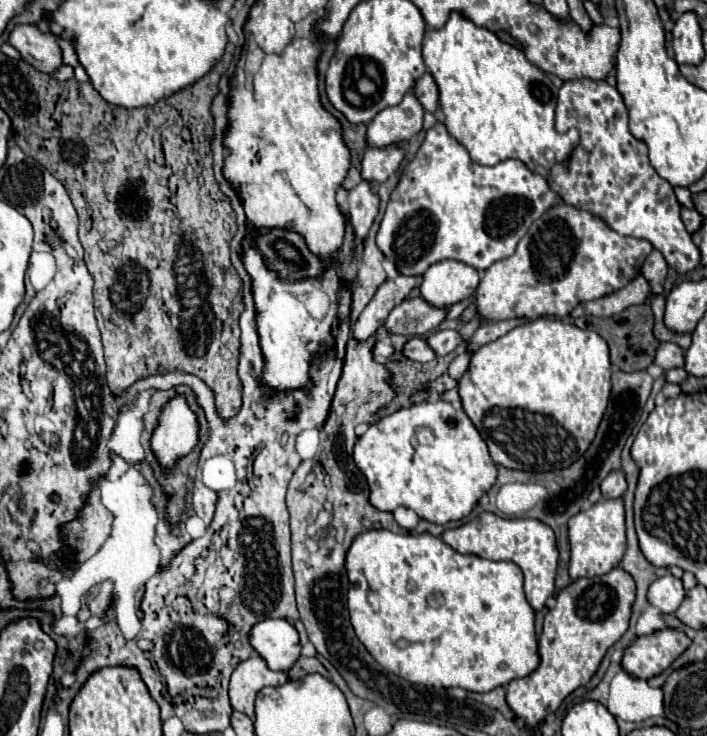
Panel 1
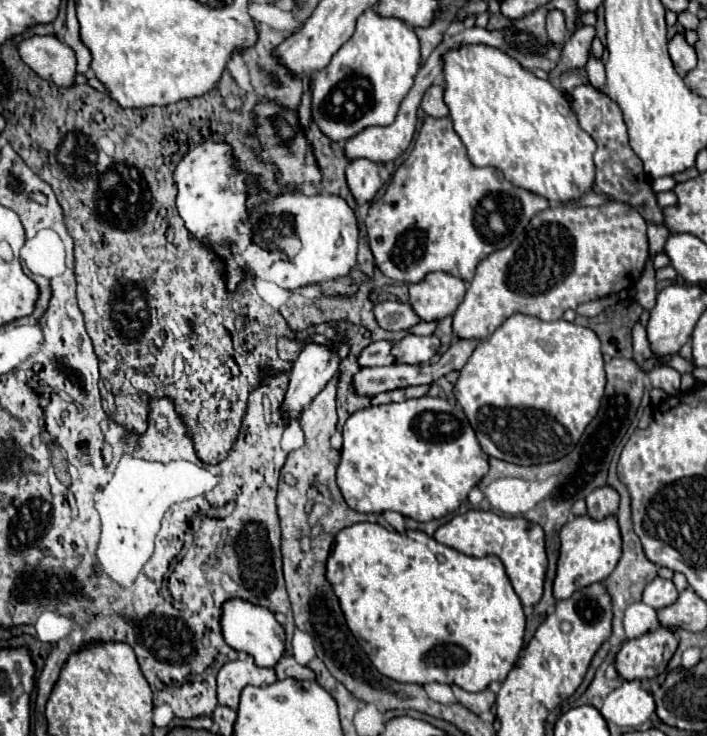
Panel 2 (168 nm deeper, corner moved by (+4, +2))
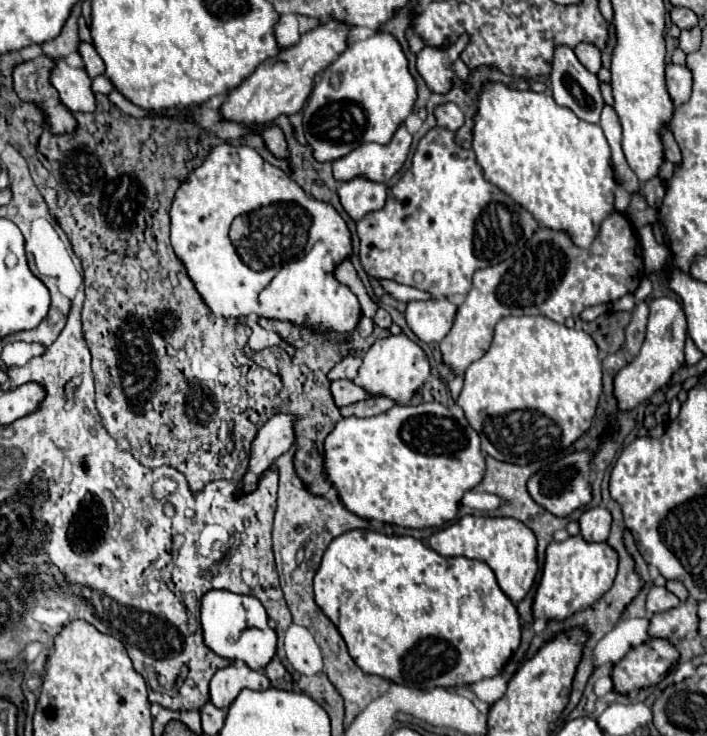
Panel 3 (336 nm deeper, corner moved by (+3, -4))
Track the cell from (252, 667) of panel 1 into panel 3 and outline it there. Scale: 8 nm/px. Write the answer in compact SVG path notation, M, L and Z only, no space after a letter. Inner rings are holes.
M237 661L229 667L219 669L211 683L209 683L209 701L227 711L229 705L235 701L235 697L241 693L241 689L253 689L253 691L263 691L269 689L269 679L261 671L249 669L245 663Z

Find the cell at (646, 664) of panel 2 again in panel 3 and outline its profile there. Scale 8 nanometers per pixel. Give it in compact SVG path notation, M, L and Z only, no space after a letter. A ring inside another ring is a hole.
M649 639L633 647L617 665L613 665L613 687L627 695L633 689L657 685L679 661L679 651L667 639Z

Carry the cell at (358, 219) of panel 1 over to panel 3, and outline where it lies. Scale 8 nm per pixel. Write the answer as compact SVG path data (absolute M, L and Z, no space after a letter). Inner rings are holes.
M245 145L215 147L205 163L177 189L169 215L173 251L213 315L225 319L243 315L281 319L309 331L321 331L325 337L333 333L349 335L357 327L361 319L359 301L333 277L335 265L351 255L351 233L345 221L329 203L311 199L283 169L263 161L255 149ZM237 219L243 221L243 225L237 223L237 227L241 227L239 245L229 237L231 225Z

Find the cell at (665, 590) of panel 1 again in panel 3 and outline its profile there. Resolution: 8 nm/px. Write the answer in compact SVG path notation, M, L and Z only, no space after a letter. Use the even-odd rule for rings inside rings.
M651 587L649 595L647 595L647 611L649 613L659 613L659 611L667 611L679 605L679 599L669 593L665 587Z

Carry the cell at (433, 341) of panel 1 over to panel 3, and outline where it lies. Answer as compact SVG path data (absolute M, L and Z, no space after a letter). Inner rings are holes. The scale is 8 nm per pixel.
M399 333L379 339L369 347L369 351L363 355L363 363L353 383L365 389L371 397L387 397L395 401L395 405L411 405L411 399L419 391L419 387L429 379L429 375L431 369L425 351L405 333Z

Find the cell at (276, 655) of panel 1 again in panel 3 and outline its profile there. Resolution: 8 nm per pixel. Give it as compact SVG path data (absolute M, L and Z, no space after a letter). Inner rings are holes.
M211 589L201 597L201 629L205 645L225 659L241 659L261 671L275 655L277 635L267 625L265 607L251 595L237 595L225 589Z

